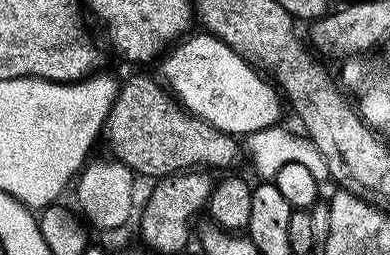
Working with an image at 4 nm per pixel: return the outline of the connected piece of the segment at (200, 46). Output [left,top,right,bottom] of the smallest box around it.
[158,31,284,135]

